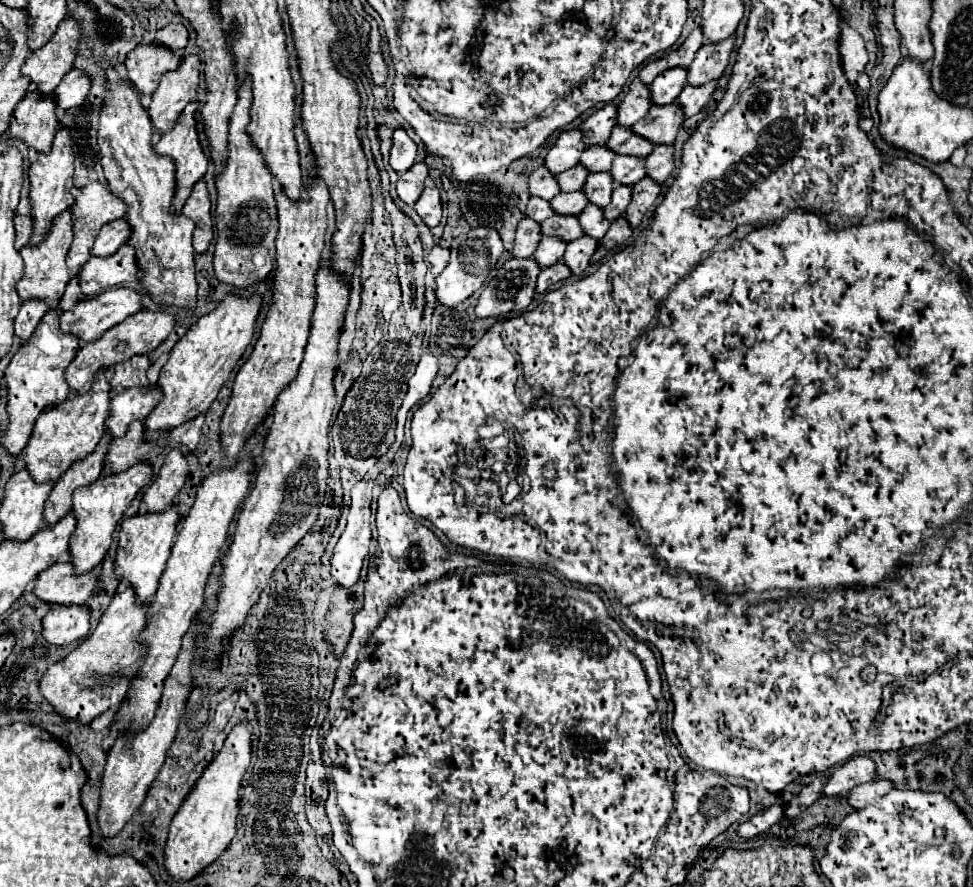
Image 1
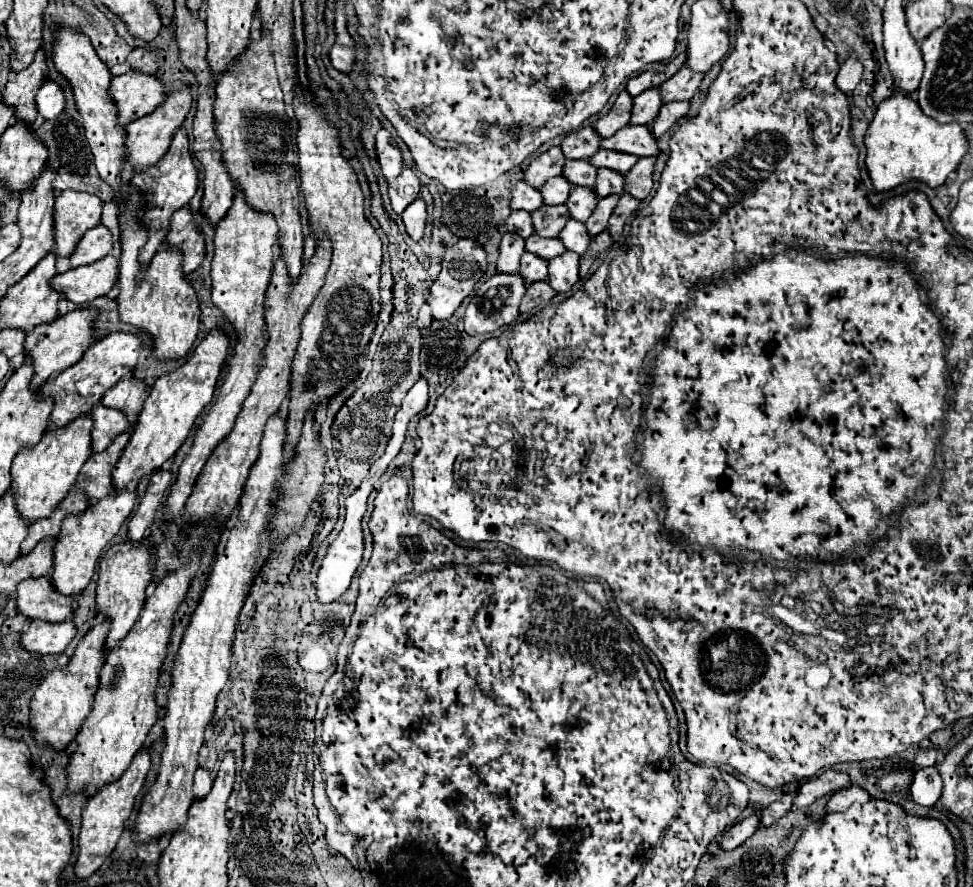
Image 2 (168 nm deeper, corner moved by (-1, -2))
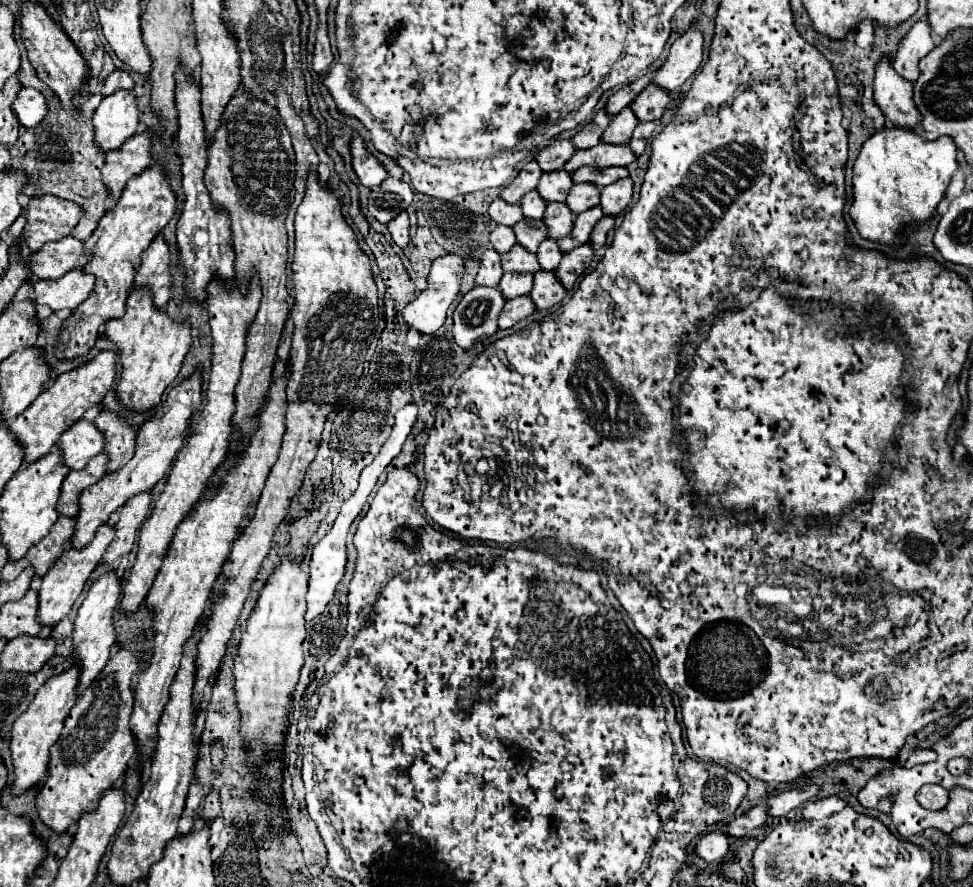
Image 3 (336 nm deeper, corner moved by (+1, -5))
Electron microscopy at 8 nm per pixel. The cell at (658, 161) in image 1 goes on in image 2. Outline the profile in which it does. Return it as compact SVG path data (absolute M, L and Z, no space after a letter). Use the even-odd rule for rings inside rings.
M655 156L637 160L637 164L625 174L625 194L631 194L637 200L645 200L651 194L653 164L655 164Z

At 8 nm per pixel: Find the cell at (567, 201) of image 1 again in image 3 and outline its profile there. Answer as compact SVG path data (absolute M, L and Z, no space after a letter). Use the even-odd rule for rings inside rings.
M523 219L513 229L517 235L517 243L521 243L531 253L535 253L539 249L541 241L545 239L545 223L541 219L537 219L537 221L525 221Z

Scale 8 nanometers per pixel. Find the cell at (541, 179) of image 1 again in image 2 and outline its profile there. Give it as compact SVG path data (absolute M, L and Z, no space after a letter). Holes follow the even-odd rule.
M517 182L511 190L511 200L509 200L509 208L511 210L525 210L525 212L533 212L541 206L541 198L539 198L539 190L527 186L525 182Z

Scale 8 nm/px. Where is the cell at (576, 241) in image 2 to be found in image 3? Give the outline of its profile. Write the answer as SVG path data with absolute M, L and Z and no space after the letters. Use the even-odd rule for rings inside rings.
M547 237L547 239L539 245L539 249L537 249L537 257L539 257L541 269L551 271L551 269L557 269L557 265L561 263L563 251L559 249L557 241L553 241L553 239L549 239L549 237Z

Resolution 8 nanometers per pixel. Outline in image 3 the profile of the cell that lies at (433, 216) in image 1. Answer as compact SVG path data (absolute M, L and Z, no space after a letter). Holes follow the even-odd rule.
M403 211L403 213L399 213L393 221L389 221L389 231L391 231L391 239L393 239L393 243L395 245L399 245L401 249L405 249L407 245L409 245L409 229L411 229L411 225L409 225L409 213L407 211Z

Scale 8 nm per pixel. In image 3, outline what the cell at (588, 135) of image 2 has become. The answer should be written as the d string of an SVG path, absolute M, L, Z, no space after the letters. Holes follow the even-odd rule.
M559 139L553 145L545 147L539 151L539 155L535 157L539 161L539 167L547 173L547 171L555 171L555 169L563 169L563 165L573 157L577 149L573 149L573 143L567 139Z

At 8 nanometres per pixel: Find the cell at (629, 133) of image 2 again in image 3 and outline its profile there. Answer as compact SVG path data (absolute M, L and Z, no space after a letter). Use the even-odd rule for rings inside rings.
M599 143L593 149L583 149L573 155L573 159L565 165L565 171L573 173L575 169L583 165L593 165L593 167L611 167L611 165L621 165L627 167L637 159L633 149L629 145L605 145Z

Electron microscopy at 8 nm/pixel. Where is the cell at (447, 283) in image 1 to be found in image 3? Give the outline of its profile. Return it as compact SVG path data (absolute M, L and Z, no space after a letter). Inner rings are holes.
M443 255L439 259L433 261L431 265L431 273L427 277L427 289L421 291L405 309L403 309L403 319L411 329L417 329L421 333L435 333L447 317L447 311L451 307L451 303L457 299L459 289L461 289L461 279L465 273L465 265L463 265L463 257L459 255Z

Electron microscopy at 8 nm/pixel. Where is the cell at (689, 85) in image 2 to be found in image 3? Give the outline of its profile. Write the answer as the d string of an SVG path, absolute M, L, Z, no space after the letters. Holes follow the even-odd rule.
M647 85L637 99L633 101L633 111L639 117L639 121L651 121L659 119L665 111L665 107L671 101L671 93L667 89L661 89L659 85Z

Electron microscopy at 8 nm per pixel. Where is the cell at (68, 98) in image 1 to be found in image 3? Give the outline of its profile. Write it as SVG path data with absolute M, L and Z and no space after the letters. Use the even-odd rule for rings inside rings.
M25 87L17 95L13 103L13 111L19 117L23 127L37 127L47 115L47 103L37 89Z

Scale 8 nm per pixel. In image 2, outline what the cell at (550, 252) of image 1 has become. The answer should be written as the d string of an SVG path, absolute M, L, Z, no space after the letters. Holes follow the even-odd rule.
M523 254L519 262L519 274L525 280L525 284L533 284L547 278L547 262L543 258L535 258L533 254Z

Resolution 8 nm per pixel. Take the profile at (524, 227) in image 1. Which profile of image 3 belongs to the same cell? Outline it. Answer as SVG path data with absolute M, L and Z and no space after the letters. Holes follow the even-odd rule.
M487 249L481 257L481 267L479 267L475 283L477 285L487 285L487 287L497 287L501 277L503 277L501 253L497 253L495 249Z

